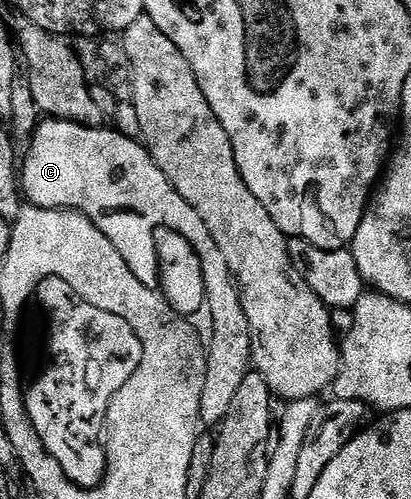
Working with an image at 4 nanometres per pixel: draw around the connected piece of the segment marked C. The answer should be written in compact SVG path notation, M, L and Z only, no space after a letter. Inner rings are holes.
M57 119L43 122L30 141L26 162L20 165L20 188L29 204L83 213L96 228L104 231L109 241L114 242L132 275L151 287L159 284L154 232L160 228L171 229L192 243L204 271L205 304L208 309L210 307L211 321L204 395L200 395L200 421L203 426L221 426L232 407L232 399L236 399L236 390L251 372L252 362L248 319L216 239L212 239L204 219L200 219L198 212L178 194L176 187L172 187L164 171L160 171L145 144L113 128L77 125ZM122 229L127 229L130 237L118 237Z

